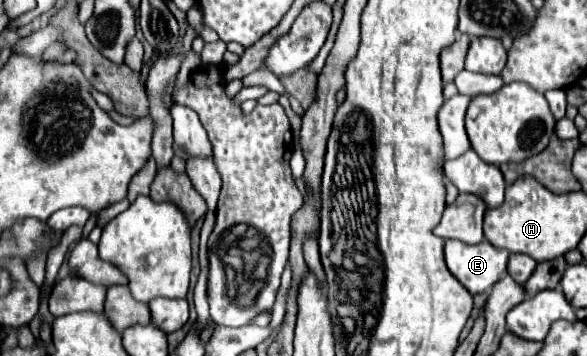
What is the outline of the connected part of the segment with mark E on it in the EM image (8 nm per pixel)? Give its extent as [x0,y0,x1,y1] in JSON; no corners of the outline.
[444,241,510,293]

